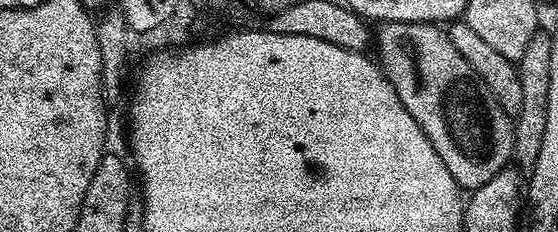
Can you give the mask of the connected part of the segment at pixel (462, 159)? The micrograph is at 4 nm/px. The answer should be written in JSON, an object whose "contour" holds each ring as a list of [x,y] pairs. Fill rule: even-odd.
{"contour":[[[410,22],[381,23],[374,32],[375,59],[378,68],[386,77],[386,83],[394,86],[394,94],[398,94],[400,105],[406,106],[408,116],[414,118],[416,127],[430,138],[430,146],[442,158],[446,170],[450,170],[450,178],[462,190],[471,190],[478,186],[486,186],[494,174],[509,167],[513,159],[512,137],[514,120],[488,92],[488,87],[476,77],[476,71],[454,50],[454,42],[450,42],[447,31],[435,24],[411,24]]]}

